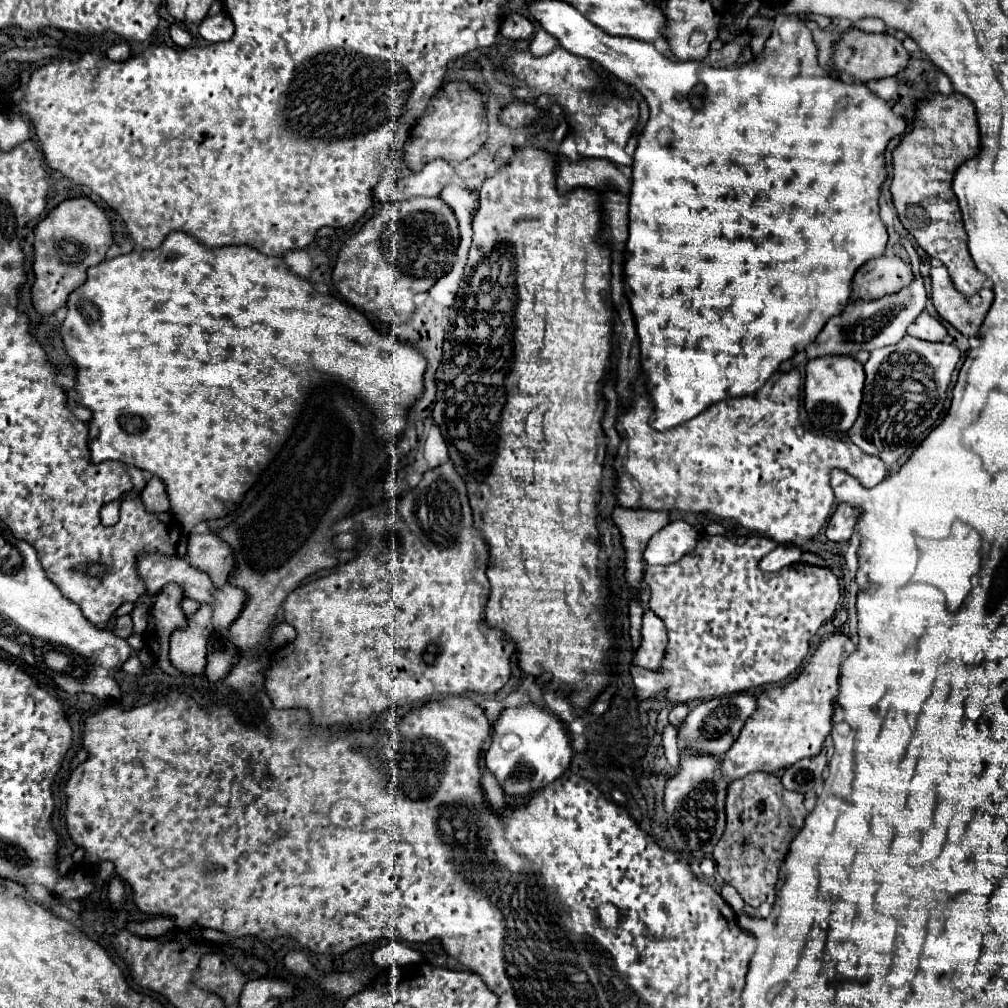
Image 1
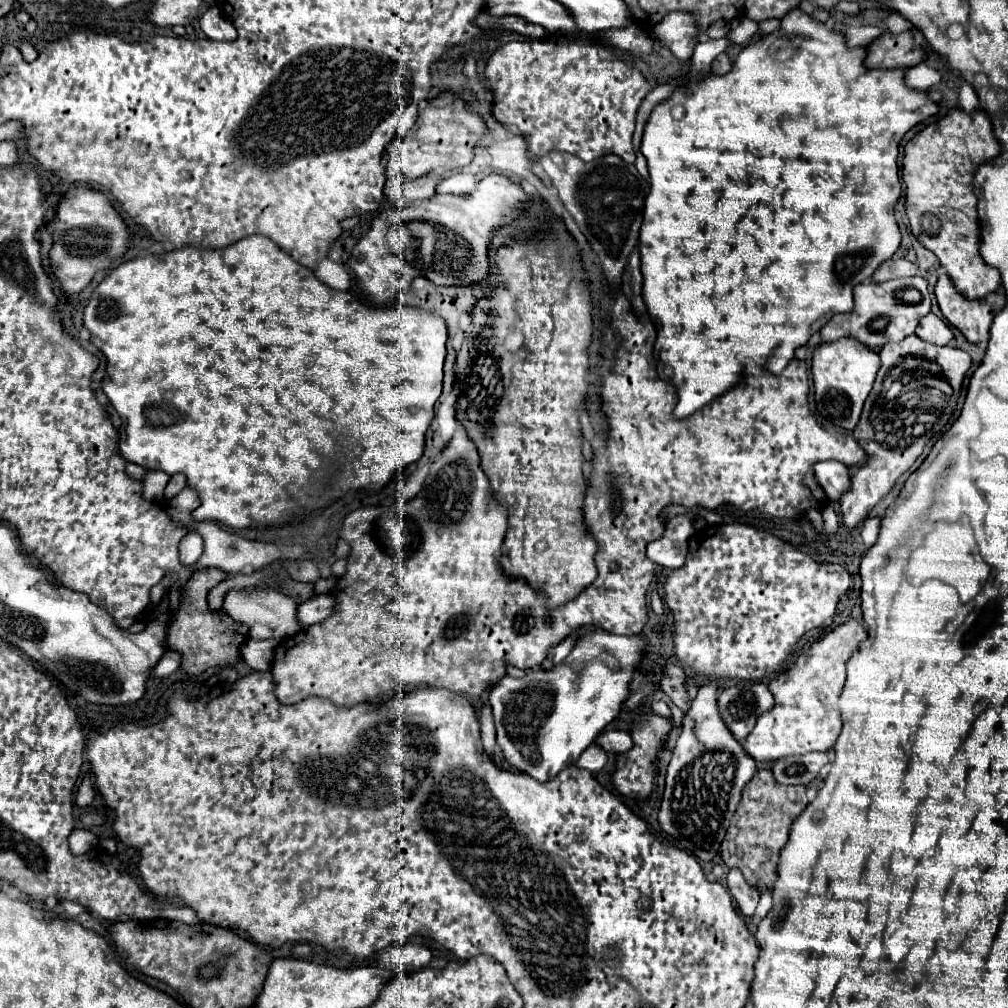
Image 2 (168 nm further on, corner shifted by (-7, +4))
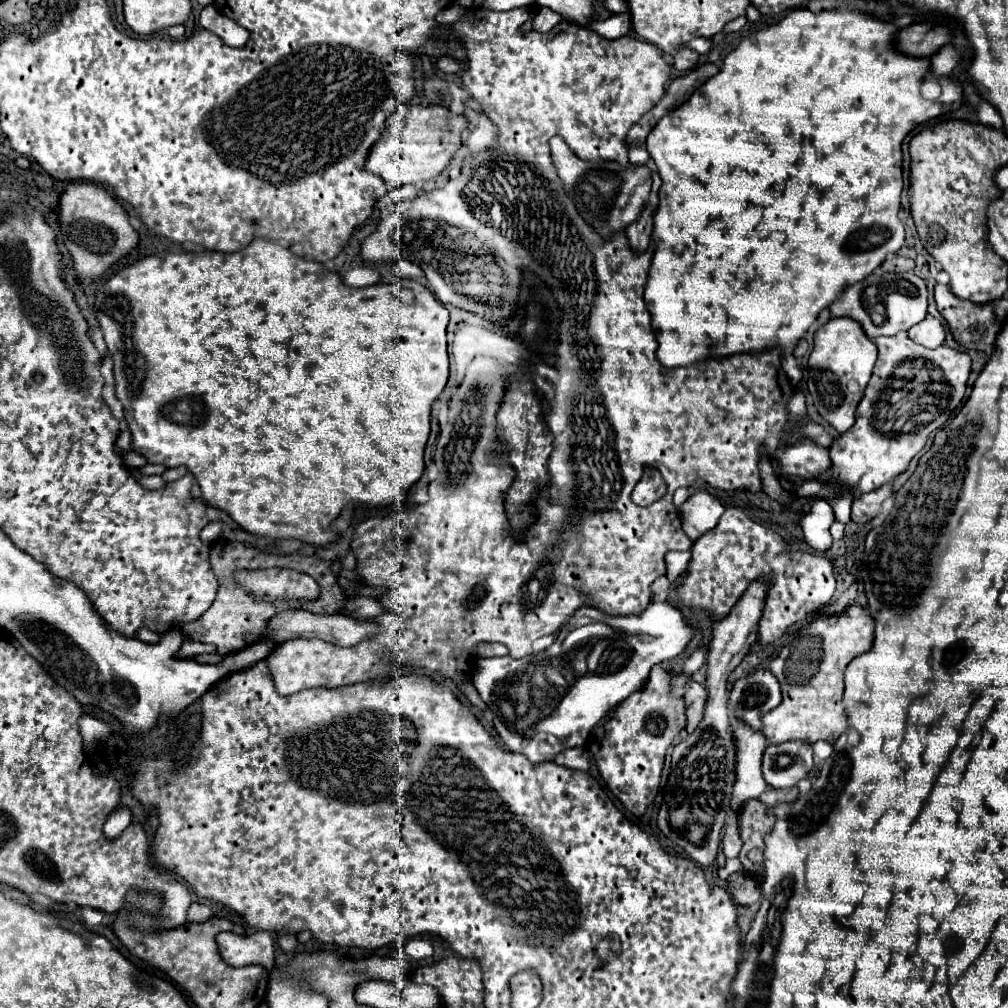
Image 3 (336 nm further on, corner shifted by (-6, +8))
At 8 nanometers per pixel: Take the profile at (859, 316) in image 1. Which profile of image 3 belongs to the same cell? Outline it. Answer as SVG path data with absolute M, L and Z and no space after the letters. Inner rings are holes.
M872 273L864 281L850 285L832 305L830 311L834 317L852 317L856 319L864 333L870 339L880 335L896 335L898 331L906 331L912 325L920 323L928 311L928 291L924 279L908 273ZM866 305L866 307L864 307Z

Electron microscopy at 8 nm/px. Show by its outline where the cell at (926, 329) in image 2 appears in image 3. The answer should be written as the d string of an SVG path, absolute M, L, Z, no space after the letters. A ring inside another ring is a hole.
M928 315L924 321L920 321L918 325L908 329L908 337L912 341L916 341L918 345L922 345L922 347L936 349L936 347L940 347L944 343L946 331L944 331L944 327L942 327L942 323L938 319Z

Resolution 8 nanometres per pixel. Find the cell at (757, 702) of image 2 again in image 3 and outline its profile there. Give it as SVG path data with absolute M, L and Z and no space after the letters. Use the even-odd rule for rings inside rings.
M758 669L734 683L730 691L730 707L752 729L762 729L762 715L778 707L782 701L780 683L770 669Z

